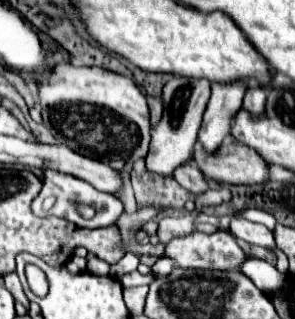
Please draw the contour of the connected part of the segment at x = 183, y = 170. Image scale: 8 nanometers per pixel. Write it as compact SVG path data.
M186 163L186 165L178 167L176 173L174 173L174 179L176 179L184 189L188 189L190 193L196 193L196 195L210 189L210 187L208 187L208 181L204 179L204 175L200 173L200 169L198 169L194 163Z

